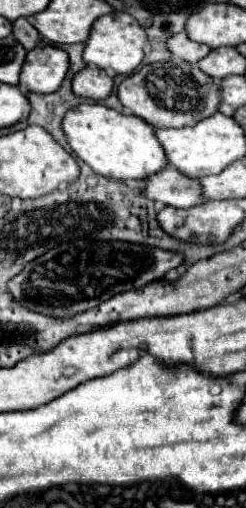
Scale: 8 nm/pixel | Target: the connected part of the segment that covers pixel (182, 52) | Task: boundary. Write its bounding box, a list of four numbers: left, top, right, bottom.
[166,32,210,62]

